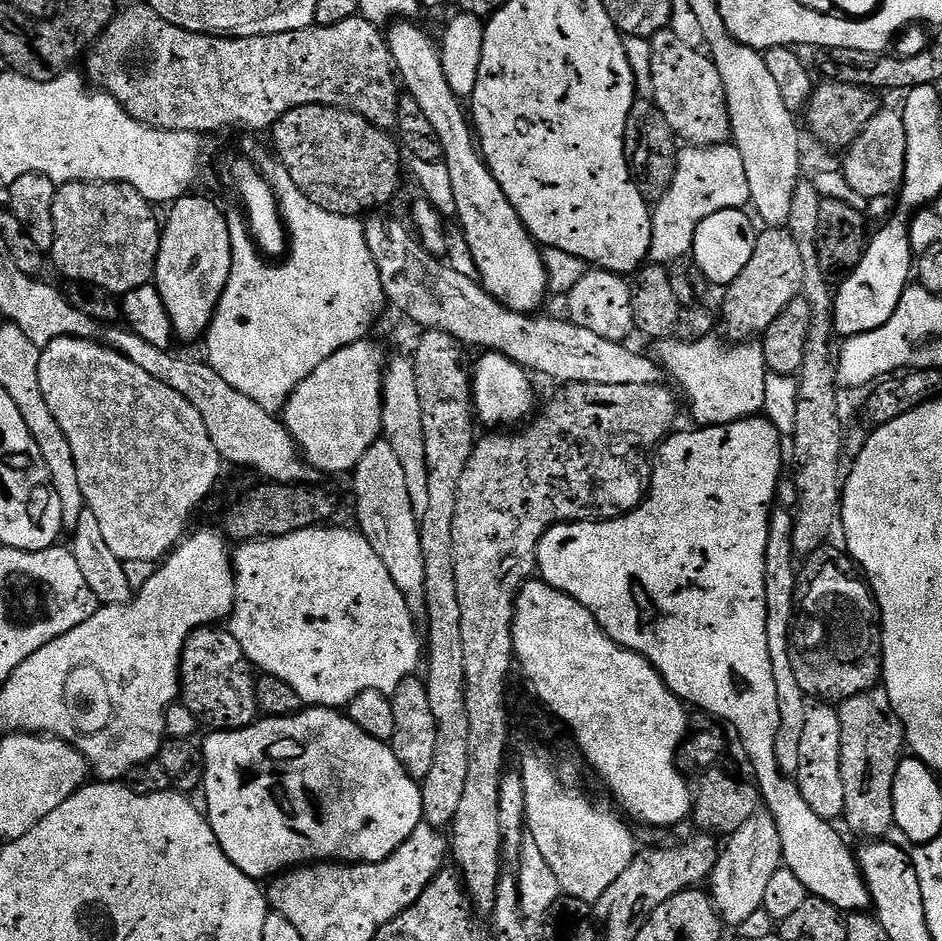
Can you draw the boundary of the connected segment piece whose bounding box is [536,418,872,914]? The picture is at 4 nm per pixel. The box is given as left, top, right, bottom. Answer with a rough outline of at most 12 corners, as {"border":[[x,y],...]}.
{"border":[[673,431],[648,495],[555,524],[542,579],[733,724],[783,863],[850,850],[778,766],[766,542],[780,431]]}

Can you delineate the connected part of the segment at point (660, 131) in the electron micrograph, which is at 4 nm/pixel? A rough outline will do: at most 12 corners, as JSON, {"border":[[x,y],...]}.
{"border":[[637,98],[624,156],[638,190],[674,182],[678,138],[653,100]]}

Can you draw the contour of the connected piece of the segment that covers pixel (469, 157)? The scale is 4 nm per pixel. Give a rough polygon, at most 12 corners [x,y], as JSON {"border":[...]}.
{"border":[[410,20],[386,32],[398,80],[442,142],[478,279],[532,314],[541,245],[480,154],[440,49]]}

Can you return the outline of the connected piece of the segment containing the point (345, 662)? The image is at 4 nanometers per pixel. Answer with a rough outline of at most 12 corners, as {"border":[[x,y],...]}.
{"border":[[355,527],[250,540],[230,630],[308,706],[422,664]]}

